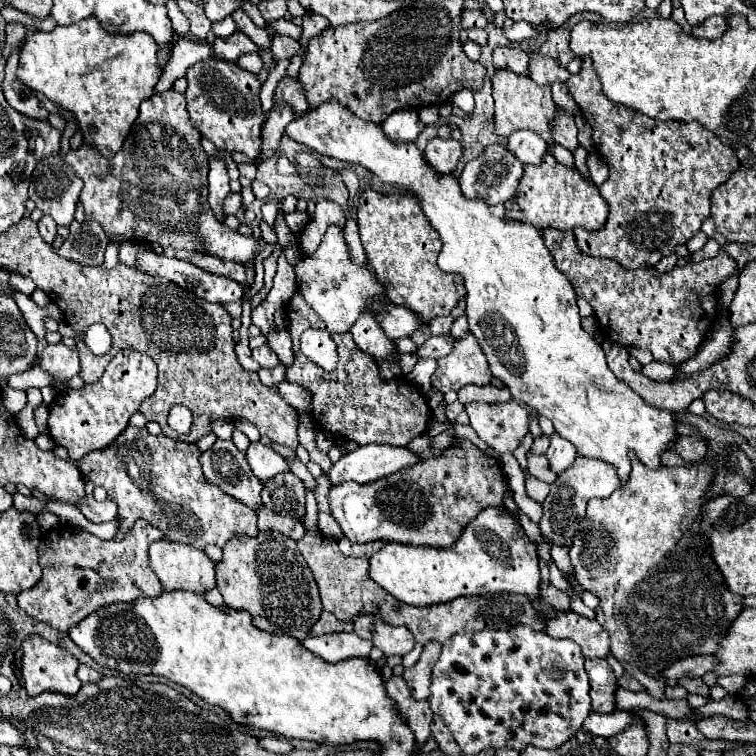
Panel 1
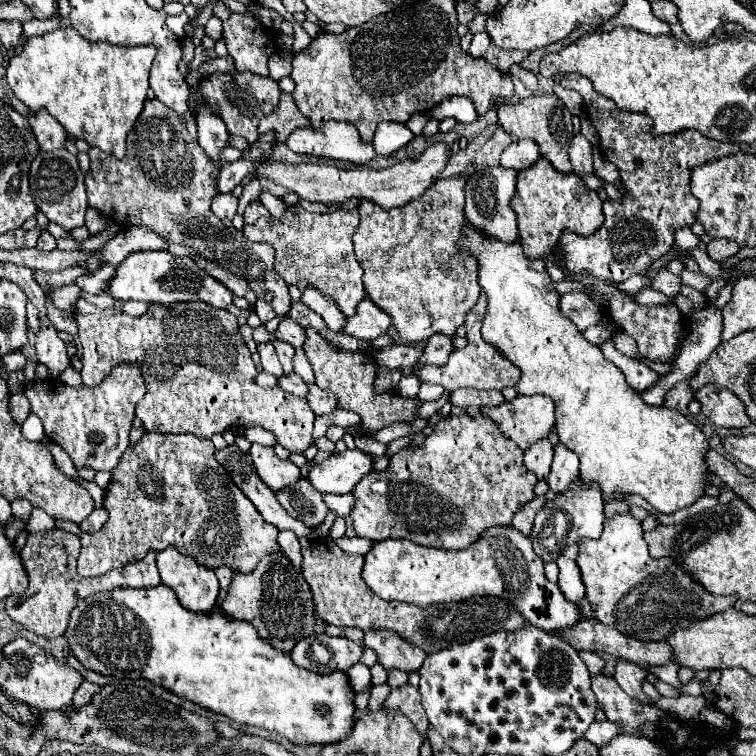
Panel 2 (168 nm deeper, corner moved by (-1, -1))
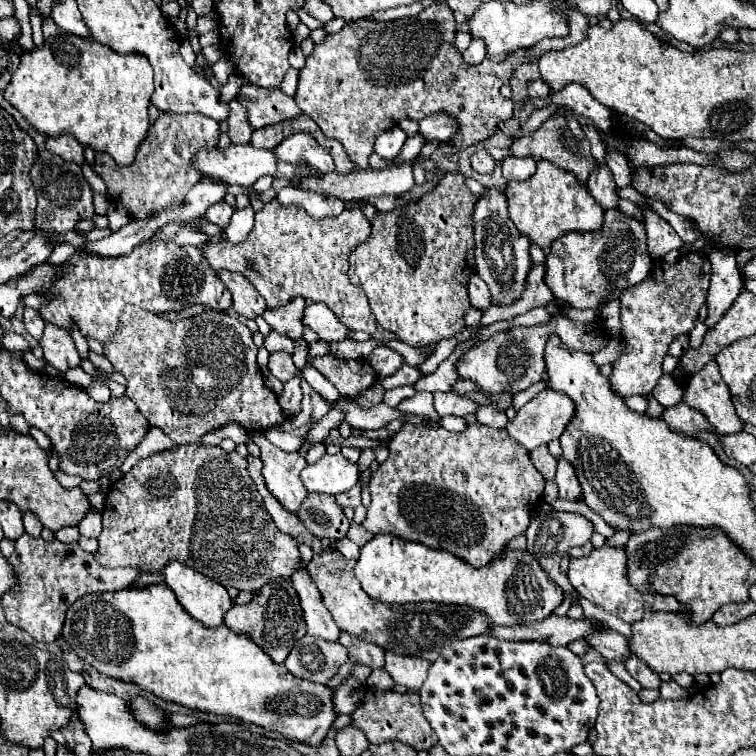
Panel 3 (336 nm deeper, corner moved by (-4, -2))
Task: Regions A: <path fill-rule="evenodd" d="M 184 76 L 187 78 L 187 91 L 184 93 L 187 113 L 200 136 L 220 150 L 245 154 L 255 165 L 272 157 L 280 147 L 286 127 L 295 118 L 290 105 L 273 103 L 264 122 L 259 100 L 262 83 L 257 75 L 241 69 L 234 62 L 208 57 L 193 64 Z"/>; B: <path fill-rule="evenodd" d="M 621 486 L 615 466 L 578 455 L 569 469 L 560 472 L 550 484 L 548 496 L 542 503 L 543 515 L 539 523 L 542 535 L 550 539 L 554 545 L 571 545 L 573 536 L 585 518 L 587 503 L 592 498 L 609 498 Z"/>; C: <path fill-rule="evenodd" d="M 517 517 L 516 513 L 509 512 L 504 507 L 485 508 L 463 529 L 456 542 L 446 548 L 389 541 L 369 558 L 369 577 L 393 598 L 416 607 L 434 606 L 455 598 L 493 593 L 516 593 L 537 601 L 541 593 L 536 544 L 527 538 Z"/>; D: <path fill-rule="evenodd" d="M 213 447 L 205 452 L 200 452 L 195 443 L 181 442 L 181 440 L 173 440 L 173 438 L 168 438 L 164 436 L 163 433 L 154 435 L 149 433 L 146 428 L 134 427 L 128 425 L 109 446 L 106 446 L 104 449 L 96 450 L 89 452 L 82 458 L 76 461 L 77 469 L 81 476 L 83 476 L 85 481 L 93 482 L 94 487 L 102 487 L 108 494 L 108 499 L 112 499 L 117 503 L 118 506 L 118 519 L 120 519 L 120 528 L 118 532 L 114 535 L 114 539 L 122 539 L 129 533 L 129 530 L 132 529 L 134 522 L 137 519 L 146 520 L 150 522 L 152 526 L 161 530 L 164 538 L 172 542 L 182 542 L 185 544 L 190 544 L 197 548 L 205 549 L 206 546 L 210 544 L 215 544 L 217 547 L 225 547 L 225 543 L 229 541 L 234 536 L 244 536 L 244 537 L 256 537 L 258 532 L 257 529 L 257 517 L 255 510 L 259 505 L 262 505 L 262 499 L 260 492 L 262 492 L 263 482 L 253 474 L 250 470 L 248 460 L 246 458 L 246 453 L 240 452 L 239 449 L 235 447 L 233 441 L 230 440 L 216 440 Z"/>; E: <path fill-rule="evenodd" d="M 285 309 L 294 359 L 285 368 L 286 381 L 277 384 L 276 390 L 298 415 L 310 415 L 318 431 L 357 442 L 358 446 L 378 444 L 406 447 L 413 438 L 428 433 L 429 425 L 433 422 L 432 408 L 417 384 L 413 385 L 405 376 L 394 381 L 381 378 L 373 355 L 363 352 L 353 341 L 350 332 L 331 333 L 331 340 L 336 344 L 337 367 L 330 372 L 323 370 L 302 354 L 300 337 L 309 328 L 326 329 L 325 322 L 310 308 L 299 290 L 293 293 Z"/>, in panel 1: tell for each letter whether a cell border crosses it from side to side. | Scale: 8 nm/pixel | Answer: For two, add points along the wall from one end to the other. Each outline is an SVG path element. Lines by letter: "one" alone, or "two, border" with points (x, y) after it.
A: two, border (264, 122), (261, 125), (260, 153), (254, 161)
B: one
C: one
D: two, border (202, 452), (198, 458), (202, 474), (223, 492), (249, 505), (254, 510)
E: two, border (286, 381), (298, 383), (309, 392), (309, 414)

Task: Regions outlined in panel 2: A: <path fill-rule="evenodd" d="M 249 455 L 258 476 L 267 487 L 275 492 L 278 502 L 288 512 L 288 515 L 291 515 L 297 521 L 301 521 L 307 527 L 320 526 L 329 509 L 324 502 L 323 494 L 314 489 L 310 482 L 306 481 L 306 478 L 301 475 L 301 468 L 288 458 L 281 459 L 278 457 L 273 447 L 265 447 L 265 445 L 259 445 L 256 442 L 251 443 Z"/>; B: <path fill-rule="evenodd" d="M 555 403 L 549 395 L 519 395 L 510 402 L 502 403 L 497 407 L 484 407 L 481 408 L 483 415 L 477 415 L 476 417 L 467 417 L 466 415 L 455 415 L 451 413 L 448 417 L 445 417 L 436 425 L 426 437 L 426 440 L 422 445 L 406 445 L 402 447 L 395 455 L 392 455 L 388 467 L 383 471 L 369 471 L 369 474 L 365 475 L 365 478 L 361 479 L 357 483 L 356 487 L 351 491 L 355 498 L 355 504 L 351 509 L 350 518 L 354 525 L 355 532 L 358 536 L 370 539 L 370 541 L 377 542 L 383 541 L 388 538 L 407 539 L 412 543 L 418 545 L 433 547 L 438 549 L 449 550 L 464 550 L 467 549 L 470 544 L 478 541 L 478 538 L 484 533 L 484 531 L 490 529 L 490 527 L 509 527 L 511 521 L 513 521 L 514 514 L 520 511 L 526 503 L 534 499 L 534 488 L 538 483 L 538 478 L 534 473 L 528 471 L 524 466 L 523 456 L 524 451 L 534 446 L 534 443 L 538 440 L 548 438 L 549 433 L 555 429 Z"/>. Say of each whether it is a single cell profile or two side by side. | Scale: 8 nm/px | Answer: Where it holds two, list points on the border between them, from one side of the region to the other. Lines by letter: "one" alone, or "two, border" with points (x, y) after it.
A: two, border (303, 477), (289, 484), (275, 492)
B: two, border (482, 415), (488, 417), (507, 438), (524, 450)

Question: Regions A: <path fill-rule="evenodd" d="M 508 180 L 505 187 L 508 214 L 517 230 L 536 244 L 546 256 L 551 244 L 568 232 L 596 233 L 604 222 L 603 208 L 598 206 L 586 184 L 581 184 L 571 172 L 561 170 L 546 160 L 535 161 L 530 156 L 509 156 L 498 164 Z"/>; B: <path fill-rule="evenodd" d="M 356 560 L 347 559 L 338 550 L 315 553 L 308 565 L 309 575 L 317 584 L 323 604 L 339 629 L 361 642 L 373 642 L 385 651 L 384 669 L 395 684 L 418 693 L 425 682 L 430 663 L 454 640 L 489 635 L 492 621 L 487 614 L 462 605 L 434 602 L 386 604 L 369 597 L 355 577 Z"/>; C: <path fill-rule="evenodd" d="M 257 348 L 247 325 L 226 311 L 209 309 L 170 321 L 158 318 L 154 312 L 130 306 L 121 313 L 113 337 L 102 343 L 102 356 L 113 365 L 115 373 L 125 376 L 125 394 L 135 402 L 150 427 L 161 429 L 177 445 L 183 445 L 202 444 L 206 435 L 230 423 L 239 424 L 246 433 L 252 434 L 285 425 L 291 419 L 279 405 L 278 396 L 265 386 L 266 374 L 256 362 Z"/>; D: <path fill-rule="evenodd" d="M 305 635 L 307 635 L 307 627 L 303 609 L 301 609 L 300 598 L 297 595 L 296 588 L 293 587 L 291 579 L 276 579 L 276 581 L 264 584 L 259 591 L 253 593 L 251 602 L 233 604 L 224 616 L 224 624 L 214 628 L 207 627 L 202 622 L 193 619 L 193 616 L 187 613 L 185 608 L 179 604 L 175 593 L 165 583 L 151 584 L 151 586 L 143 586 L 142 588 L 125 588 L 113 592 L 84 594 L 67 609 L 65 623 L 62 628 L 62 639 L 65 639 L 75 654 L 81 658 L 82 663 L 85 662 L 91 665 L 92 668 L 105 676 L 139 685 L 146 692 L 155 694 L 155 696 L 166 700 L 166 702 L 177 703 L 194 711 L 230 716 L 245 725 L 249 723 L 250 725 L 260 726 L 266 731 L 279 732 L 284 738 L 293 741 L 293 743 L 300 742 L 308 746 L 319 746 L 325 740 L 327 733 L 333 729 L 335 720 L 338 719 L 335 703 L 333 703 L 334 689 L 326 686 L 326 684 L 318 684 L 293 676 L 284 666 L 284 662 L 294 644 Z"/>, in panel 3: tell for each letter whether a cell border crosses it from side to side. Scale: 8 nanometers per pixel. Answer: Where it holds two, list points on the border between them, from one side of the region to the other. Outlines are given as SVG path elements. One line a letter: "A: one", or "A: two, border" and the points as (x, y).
A: two, border (537, 161), (535, 171), (527, 179), (512, 179), (508, 181)
B: two, border (385, 651), (391, 650), (401, 655), (416, 655), (430, 662)
C: one
D: two, border (224, 622), (234, 631), (245, 633), (271, 659), (283, 665)

